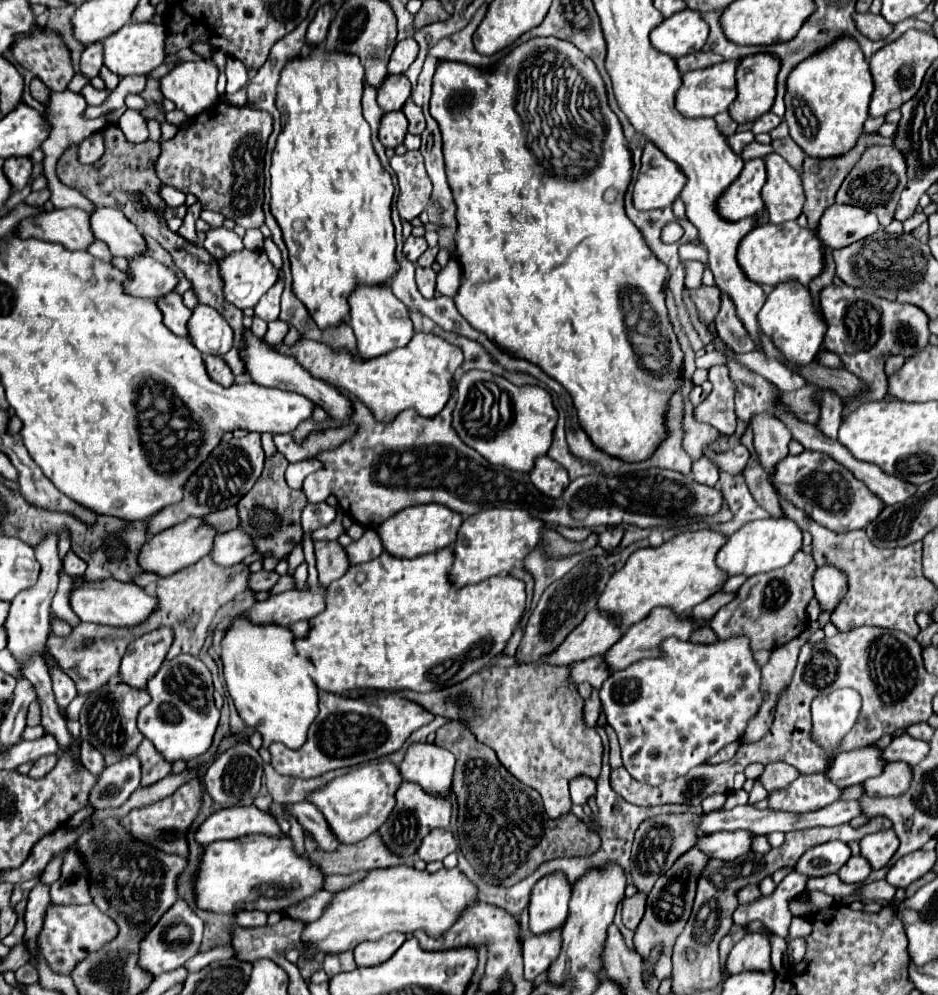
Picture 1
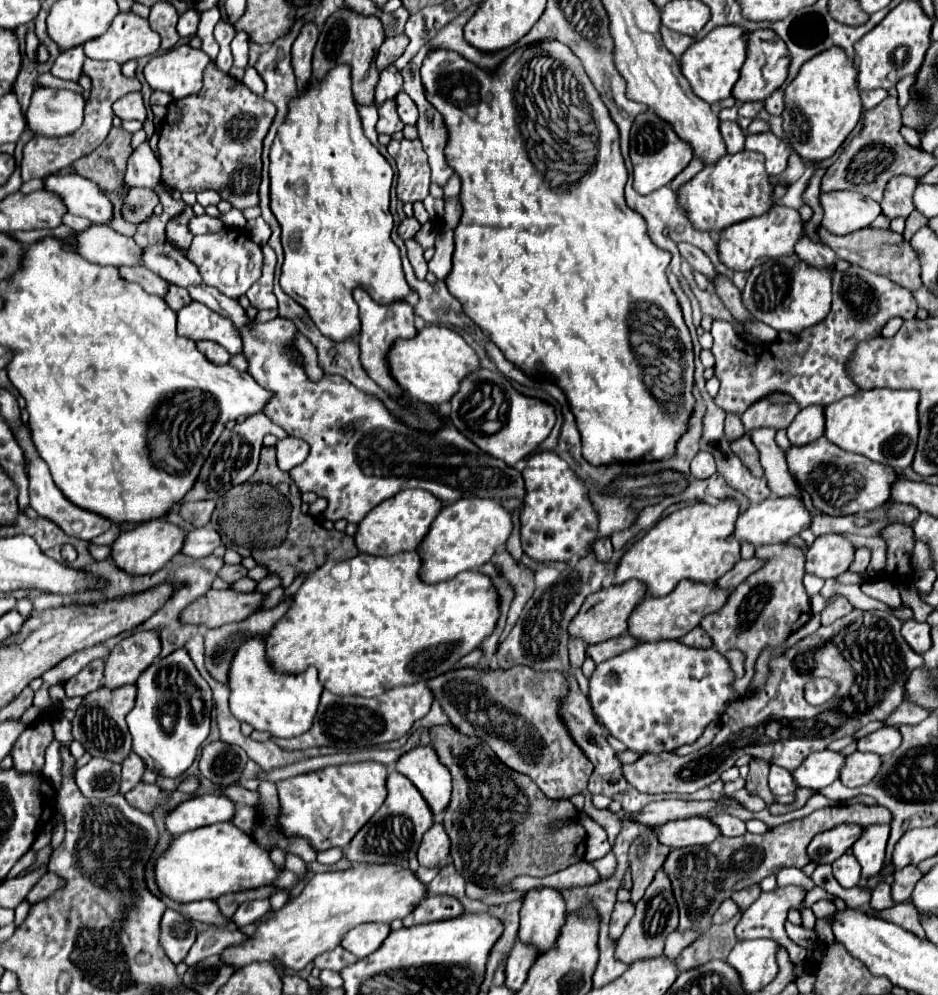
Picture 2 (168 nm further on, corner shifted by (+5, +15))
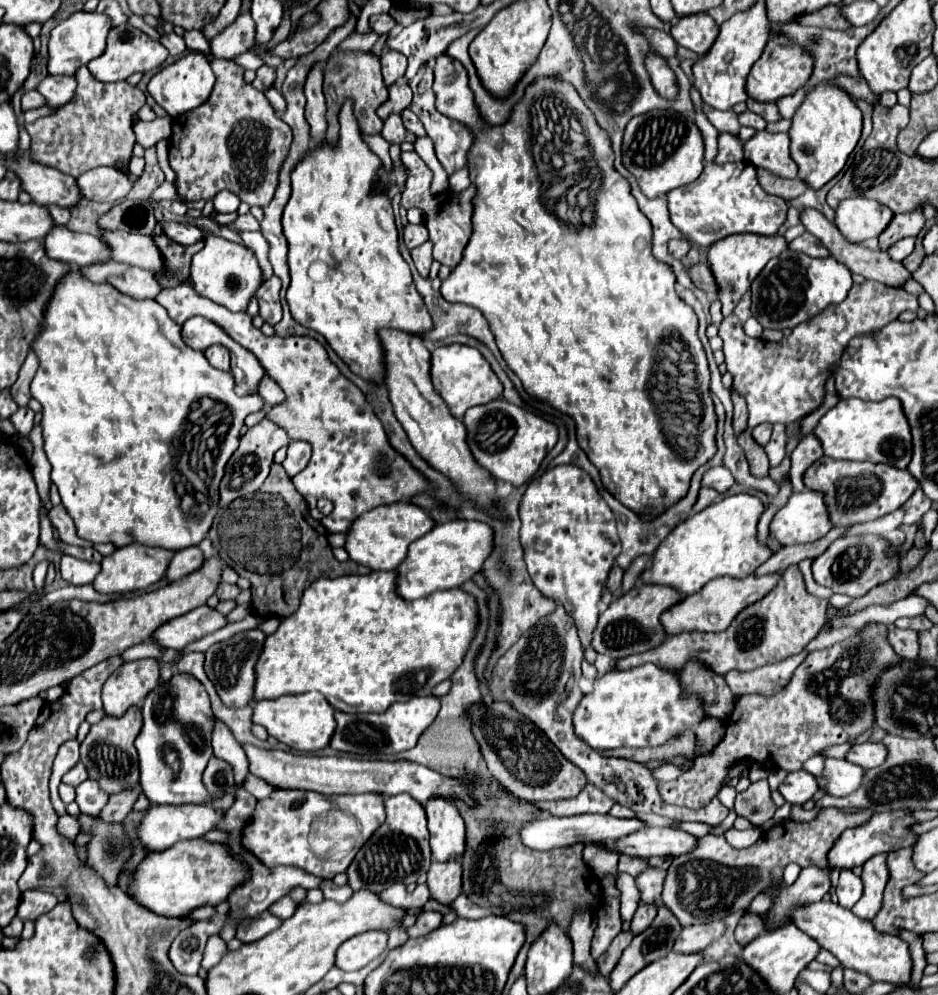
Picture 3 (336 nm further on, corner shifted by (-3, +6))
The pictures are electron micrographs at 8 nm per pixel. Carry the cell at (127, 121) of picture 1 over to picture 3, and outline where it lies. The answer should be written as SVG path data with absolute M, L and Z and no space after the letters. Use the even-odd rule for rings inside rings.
M156 118L152 122L136 122L134 124L136 142L144 148L156 146L162 138L170 138L172 134L172 118Z

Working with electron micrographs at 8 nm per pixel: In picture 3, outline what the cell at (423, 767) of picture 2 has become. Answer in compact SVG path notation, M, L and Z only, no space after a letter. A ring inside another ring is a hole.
M432 798L426 804L430 850L438 862L448 862L464 854L464 820L452 802Z

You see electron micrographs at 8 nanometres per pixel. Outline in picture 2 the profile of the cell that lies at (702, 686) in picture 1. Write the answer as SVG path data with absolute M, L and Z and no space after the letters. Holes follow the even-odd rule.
M676 639L638 643L600 665L590 677L590 703L596 719L638 755L674 751L694 743L704 729L724 715L724 709L740 695L734 689L736 675L722 653L688 647Z

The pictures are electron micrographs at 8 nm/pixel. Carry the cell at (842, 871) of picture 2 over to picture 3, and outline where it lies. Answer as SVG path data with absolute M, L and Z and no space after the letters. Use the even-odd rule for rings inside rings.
M842 870L840 882L836 886L836 896L838 904L850 910L862 896L862 880L856 874L852 874L852 870Z

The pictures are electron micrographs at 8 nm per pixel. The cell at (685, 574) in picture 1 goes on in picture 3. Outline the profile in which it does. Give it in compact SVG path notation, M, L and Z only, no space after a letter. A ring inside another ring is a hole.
M734 494L720 498L702 512L696 512L688 520L680 522L656 548L652 568L642 574L646 584L672 586L684 594L694 594L714 578L720 576L750 576L760 564L764 564L772 550L758 542L758 520L764 512L764 504L754 494Z

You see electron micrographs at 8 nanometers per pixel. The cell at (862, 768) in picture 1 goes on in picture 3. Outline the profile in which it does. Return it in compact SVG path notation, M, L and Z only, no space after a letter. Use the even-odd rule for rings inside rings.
M796 770L792 774L786 774L778 792L790 804L804 804L806 800L810 800L818 792L816 776L804 772L804 770Z

